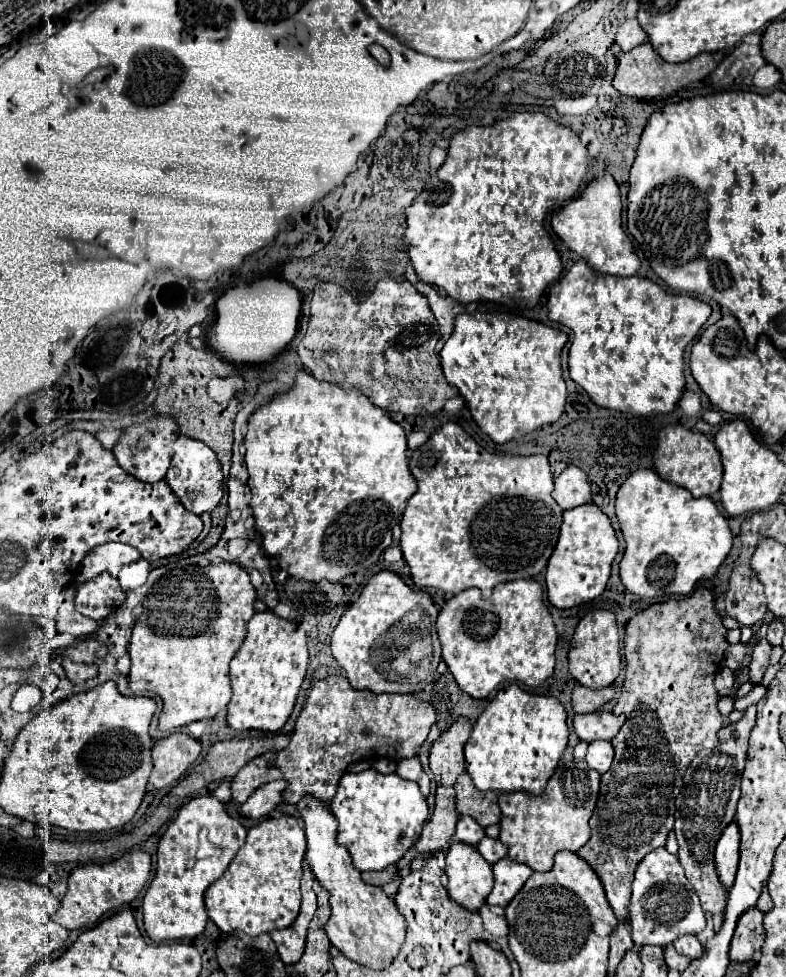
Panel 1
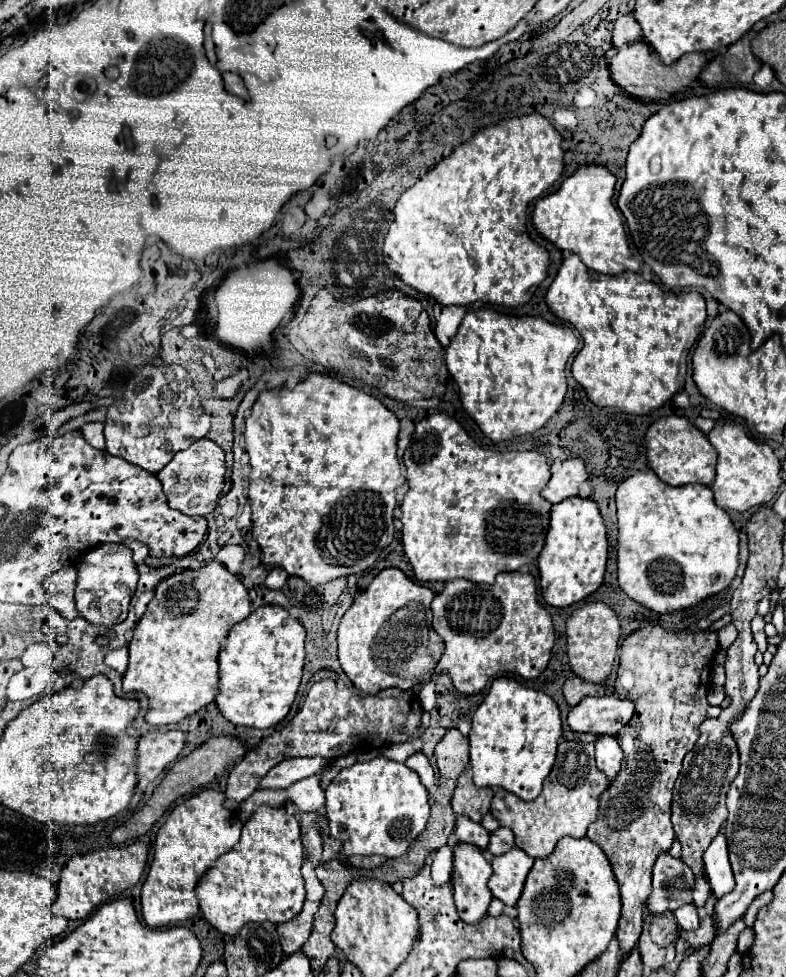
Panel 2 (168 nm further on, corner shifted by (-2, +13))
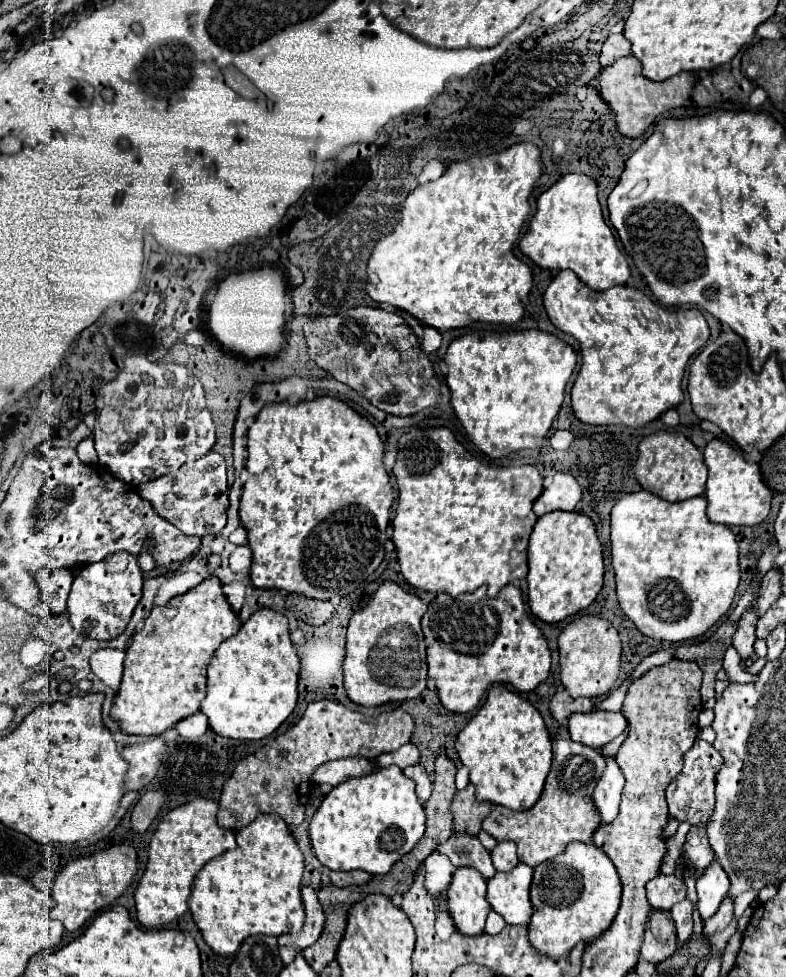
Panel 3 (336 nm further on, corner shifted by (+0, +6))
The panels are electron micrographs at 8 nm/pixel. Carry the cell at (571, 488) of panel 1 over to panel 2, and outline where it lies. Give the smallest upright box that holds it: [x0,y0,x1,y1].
[541,458,587,502]

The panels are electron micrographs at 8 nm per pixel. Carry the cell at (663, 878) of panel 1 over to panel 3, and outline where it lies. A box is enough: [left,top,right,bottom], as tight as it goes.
[647,875,685,911]

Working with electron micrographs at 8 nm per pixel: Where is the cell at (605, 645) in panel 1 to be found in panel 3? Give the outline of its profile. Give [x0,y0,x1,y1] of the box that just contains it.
[559,615,621,697]

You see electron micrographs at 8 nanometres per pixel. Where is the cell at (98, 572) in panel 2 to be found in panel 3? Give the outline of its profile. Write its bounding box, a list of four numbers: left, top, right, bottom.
[67,551,143,641]

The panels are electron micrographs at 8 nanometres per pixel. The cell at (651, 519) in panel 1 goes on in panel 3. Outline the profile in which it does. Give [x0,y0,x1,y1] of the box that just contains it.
[611,491,741,643]

